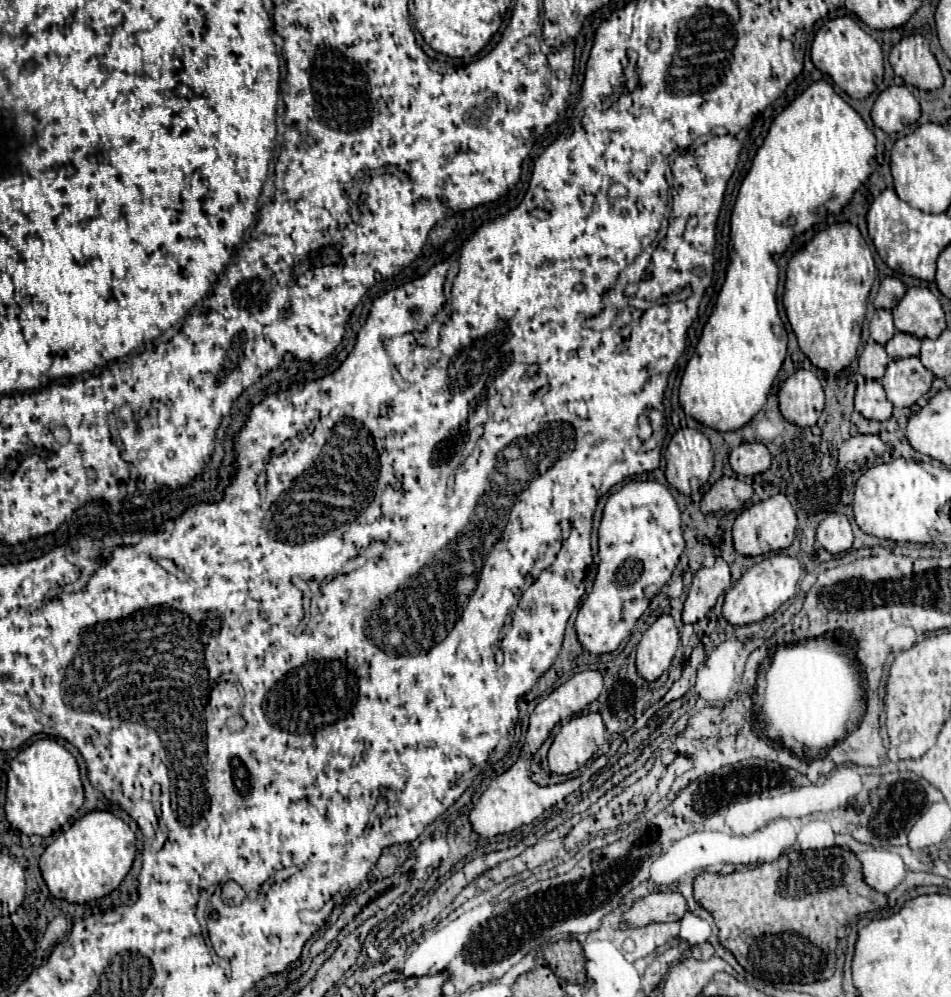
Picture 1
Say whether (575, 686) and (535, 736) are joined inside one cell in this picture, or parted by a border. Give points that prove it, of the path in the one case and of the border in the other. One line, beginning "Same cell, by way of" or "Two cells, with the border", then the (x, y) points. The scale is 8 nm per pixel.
Same cell, by way of (563, 703), (559, 709), (543, 731)

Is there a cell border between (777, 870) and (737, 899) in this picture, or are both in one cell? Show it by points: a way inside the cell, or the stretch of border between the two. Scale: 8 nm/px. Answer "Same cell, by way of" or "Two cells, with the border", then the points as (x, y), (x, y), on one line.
Same cell, by way of (762, 893)

